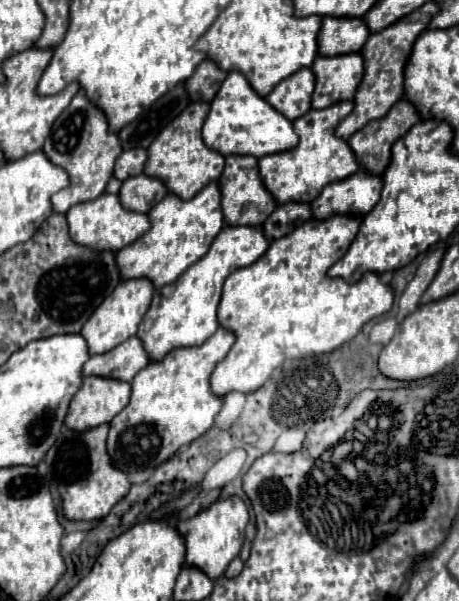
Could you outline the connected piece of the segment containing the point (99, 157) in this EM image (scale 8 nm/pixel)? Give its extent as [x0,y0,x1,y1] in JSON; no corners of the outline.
[43,91,121,213]

